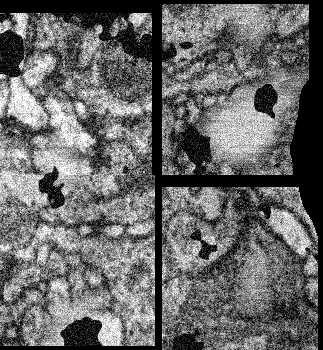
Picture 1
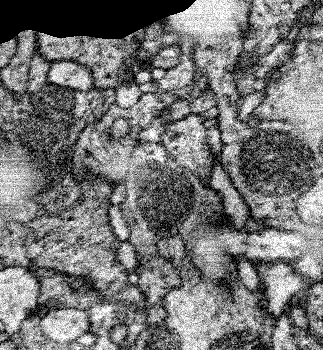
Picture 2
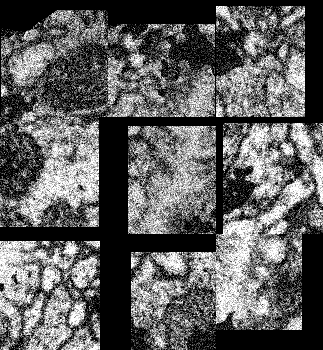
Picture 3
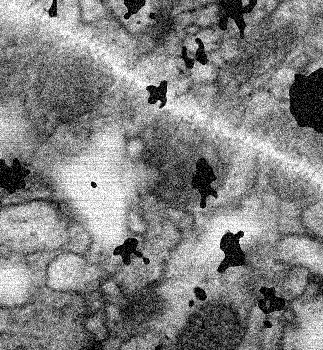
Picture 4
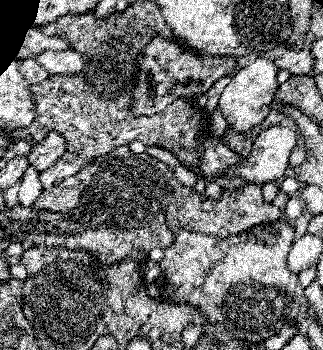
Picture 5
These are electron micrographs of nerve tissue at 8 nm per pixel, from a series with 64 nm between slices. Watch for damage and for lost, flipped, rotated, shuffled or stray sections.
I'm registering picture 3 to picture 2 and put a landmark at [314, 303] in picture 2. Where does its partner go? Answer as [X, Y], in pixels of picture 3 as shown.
[277, 186]

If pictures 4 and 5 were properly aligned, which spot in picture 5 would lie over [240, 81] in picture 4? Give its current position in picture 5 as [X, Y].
[23, 229]

